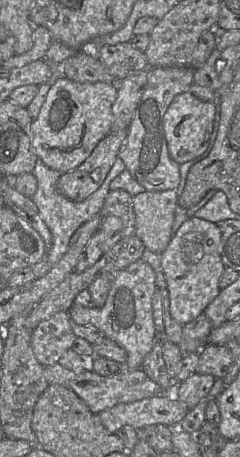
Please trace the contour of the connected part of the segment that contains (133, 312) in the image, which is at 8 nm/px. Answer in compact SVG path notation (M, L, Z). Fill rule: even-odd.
M139 260L115 273L107 299L101 308L73 304L67 311L68 315L79 325L95 326L104 333L105 337L123 347L126 352L126 362L123 366L125 369L141 369L144 358L152 350L156 335L152 310L155 281L153 268Z

